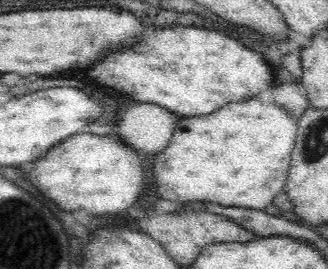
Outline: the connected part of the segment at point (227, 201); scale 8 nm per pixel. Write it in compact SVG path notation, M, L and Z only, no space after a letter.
M247 99L243 103L225 105L211 115L181 119L175 127L171 143L153 159L153 177L157 193L169 201L183 203L213 203L223 207L265 209L273 203L275 195L285 191L285 181L291 167L291 151L297 135L297 119L275 103Z

